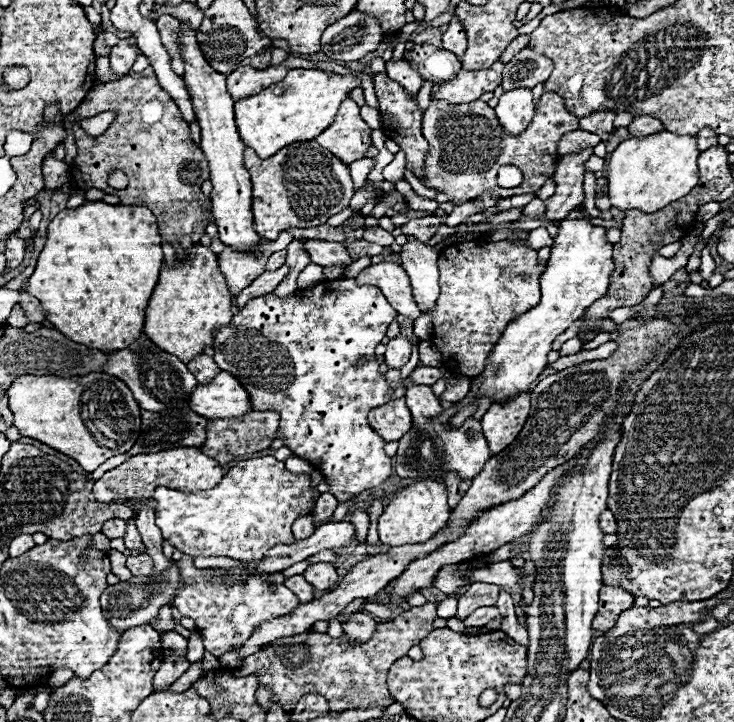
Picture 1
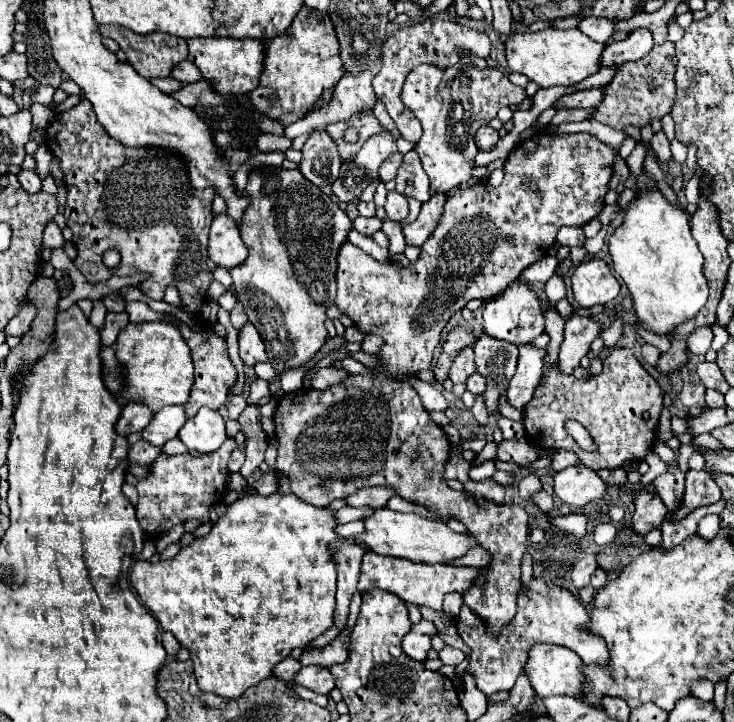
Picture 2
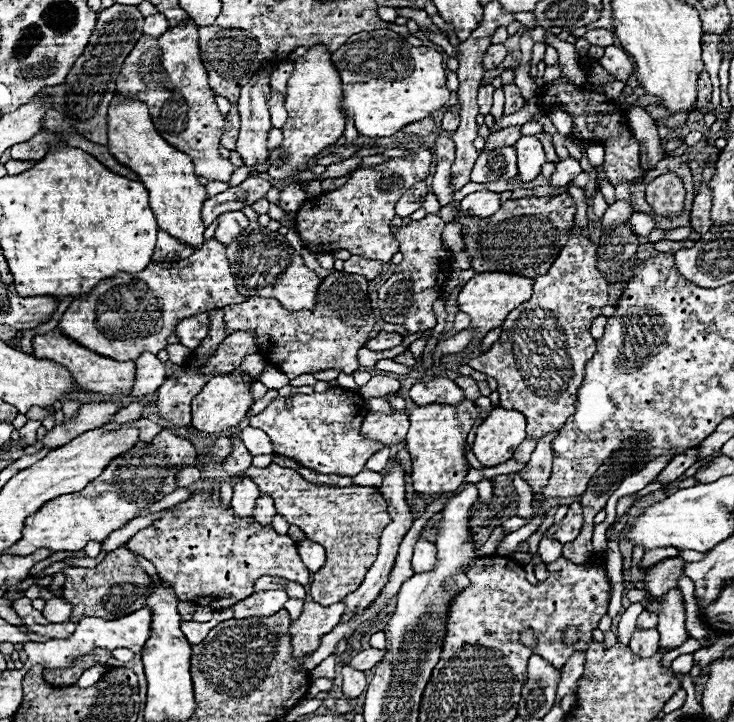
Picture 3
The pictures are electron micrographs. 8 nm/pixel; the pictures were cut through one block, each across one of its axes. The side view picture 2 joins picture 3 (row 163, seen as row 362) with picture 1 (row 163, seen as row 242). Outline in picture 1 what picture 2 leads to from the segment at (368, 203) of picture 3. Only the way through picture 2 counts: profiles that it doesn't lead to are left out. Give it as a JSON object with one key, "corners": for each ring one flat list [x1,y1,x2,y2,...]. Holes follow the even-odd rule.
{"corners":[[548,92,542,94,534,120,520,136,508,136,494,110,482,100,470,104,448,104,446,100,434,98,422,116,422,132,430,144,424,158,422,184,444,192,454,206,464,204,486,190,494,190,500,198,538,192,546,180,554,178,554,162,558,160,556,144,560,136,572,130,578,130,578,118,564,108,560,96],[348,100,344,106,340,106,334,124,324,130,316,142,332,152,338,160,344,160,346,166,350,166,354,160,364,158,372,146,372,140,368,124,360,118,358,104],[508,164,522,170,524,184,516,188,500,188,496,184,498,168]]}

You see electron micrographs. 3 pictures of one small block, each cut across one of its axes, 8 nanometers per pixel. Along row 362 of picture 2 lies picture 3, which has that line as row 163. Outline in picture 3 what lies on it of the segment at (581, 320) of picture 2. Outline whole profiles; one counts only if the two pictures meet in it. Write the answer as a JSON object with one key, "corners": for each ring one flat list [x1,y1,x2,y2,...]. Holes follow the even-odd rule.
{"corners":[[574,158,560,160,560,162,556,164,554,174,548,178,548,180,550,180,550,186,552,186,552,188,566,186,566,184,570,184,580,172,582,172,582,168,580,168,580,162,578,162,578,160,574,160]]}

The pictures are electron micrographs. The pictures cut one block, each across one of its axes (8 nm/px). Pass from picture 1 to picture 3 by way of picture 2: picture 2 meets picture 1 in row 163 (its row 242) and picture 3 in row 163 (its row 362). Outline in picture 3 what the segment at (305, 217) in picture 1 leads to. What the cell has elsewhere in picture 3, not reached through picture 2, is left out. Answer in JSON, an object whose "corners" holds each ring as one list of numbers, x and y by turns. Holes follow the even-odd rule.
{"corners":[[320,44,306,48,306,54,294,60,294,72,288,80,286,88,288,120,282,128,284,142,278,152,276,150,270,152,268,176,276,180,288,180,296,176,312,156,316,156,342,136,346,116,342,112,340,100,342,100,342,80,332,62,332,52,322,48]]}

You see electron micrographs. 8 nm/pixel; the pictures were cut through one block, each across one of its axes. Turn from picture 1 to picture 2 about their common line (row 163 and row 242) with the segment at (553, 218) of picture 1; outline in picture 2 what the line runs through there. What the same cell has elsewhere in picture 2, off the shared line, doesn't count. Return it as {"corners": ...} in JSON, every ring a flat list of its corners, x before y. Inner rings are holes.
{"corners":[[560,228,560,232,558,232,558,244,560,246,570,246,570,248,574,248,574,246,584,246,584,242,586,242,586,236,584,236,584,230,582,228]]}

